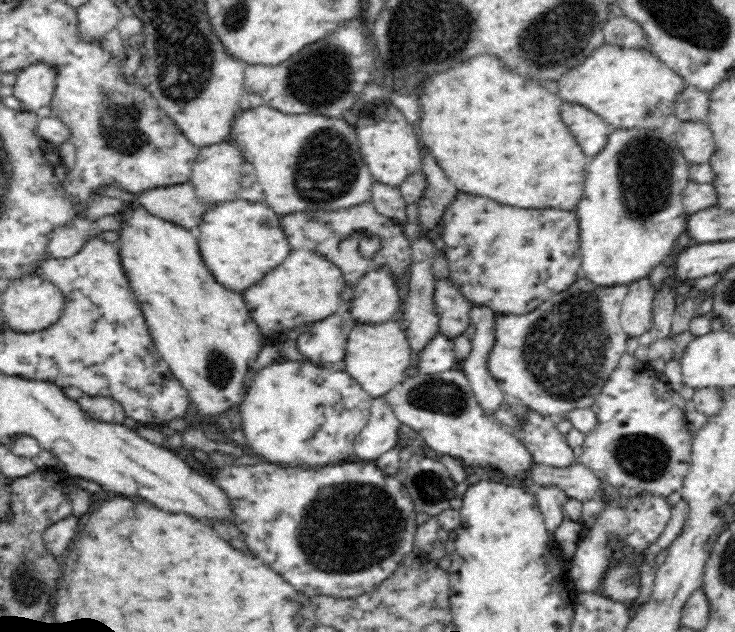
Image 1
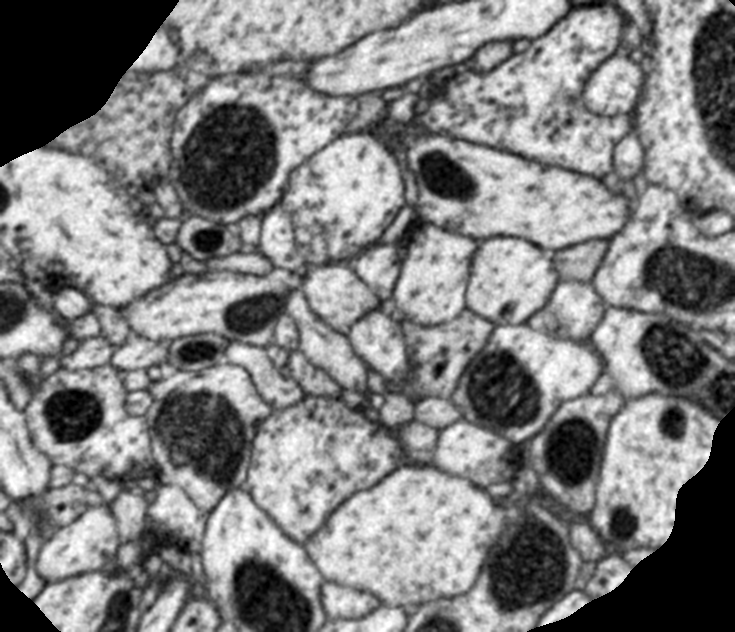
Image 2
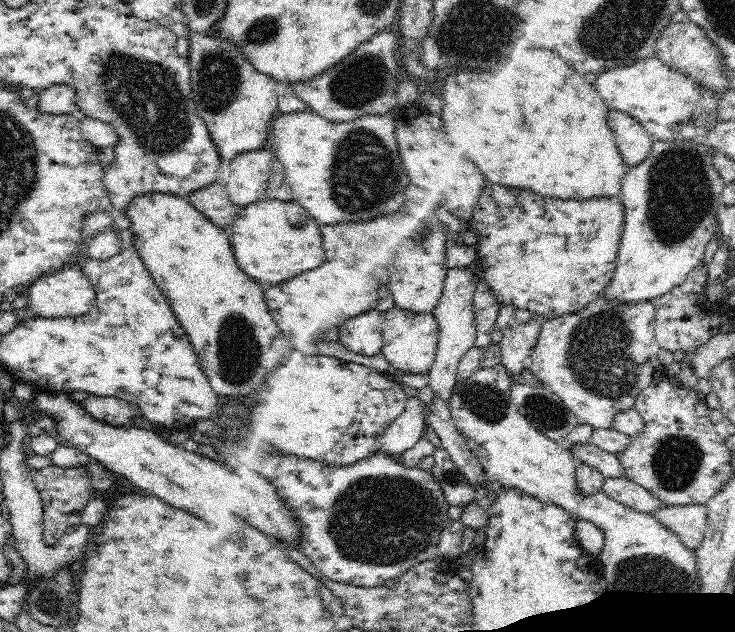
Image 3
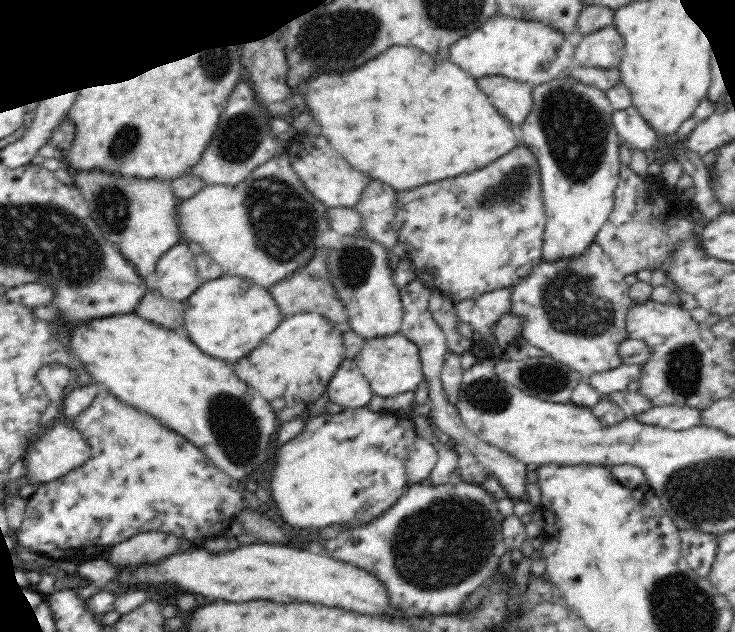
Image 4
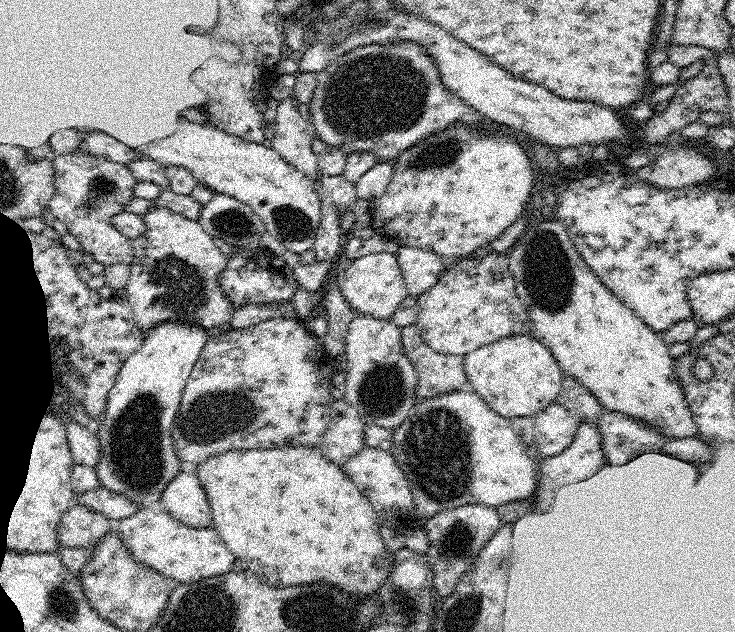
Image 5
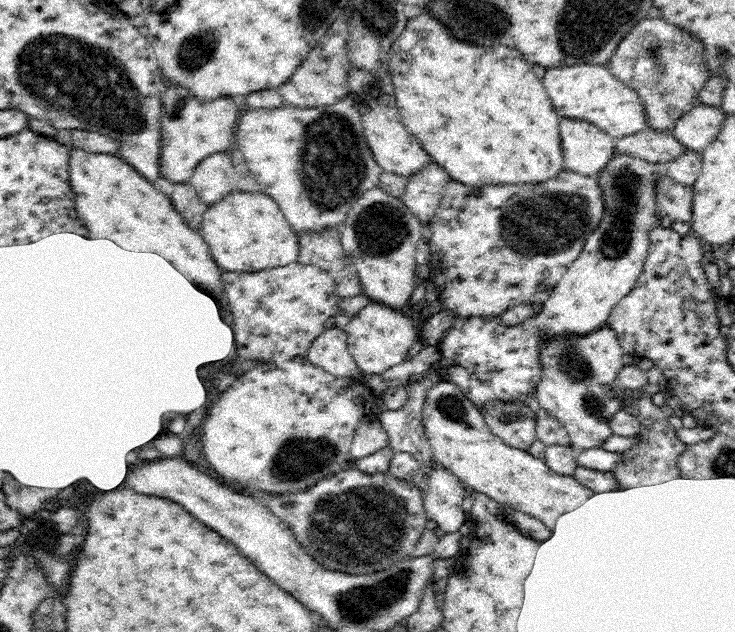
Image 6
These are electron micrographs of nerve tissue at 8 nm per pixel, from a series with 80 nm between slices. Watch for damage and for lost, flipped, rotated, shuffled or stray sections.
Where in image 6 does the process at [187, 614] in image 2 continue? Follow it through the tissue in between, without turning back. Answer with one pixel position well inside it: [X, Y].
[676, 201]

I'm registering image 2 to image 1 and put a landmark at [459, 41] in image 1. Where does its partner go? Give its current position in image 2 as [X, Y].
[500, 574]

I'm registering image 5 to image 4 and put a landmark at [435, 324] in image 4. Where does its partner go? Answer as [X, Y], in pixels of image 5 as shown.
[320, 308]

